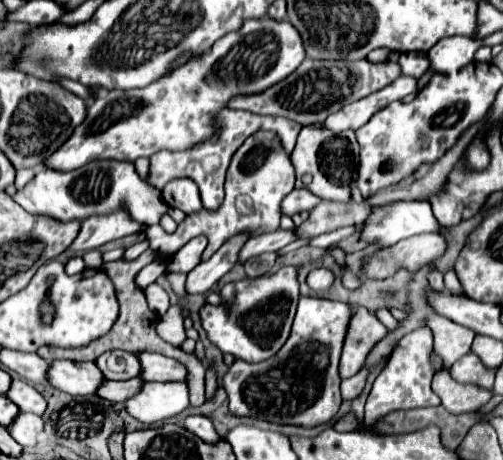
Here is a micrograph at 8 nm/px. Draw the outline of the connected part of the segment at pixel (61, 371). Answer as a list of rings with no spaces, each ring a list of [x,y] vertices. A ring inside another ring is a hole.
[[[54,361],[48,377],[52,387],[70,395],[96,395],[98,385],[106,379],[98,365],[78,361]]]

